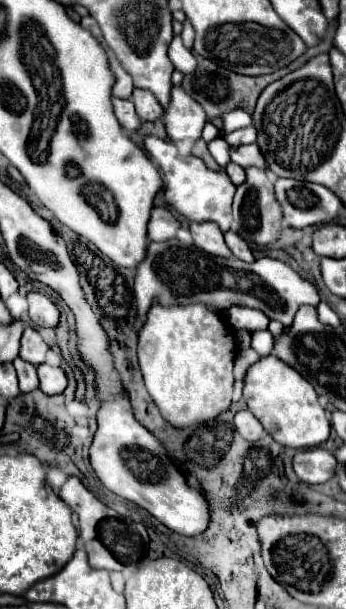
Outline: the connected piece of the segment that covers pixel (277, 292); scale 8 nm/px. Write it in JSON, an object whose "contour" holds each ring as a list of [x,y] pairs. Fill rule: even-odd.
{"contour":[[[152,242],[148,246],[148,254],[136,268],[134,296],[138,304],[136,330],[142,328],[146,320],[146,312],[152,304],[152,298],[158,298],[162,304],[192,304],[204,302],[212,304],[218,310],[226,310],[230,306],[250,306],[262,310],[268,318],[290,326],[294,314],[300,306],[318,306],[320,296],[312,282],[298,276],[288,264],[274,258],[258,258],[248,264],[238,258],[216,258],[202,252],[196,246],[184,248],[180,242]]]}

